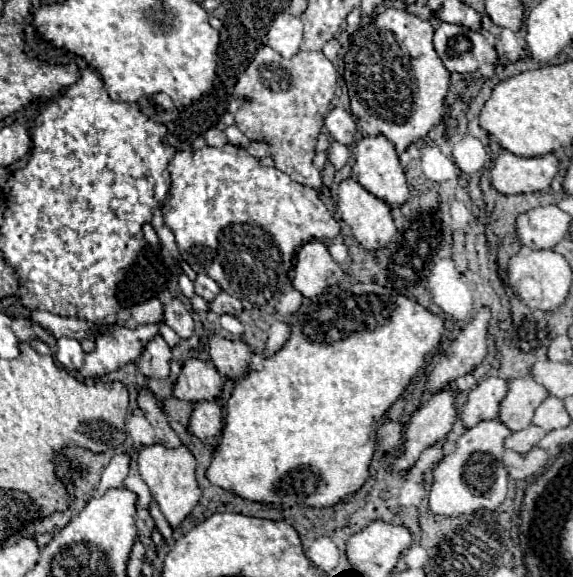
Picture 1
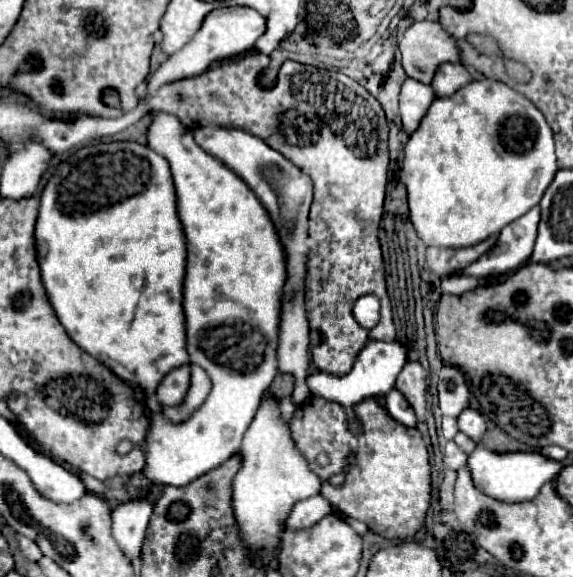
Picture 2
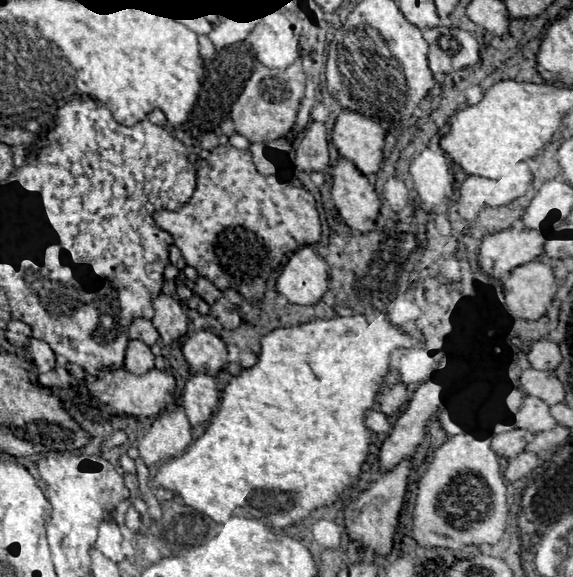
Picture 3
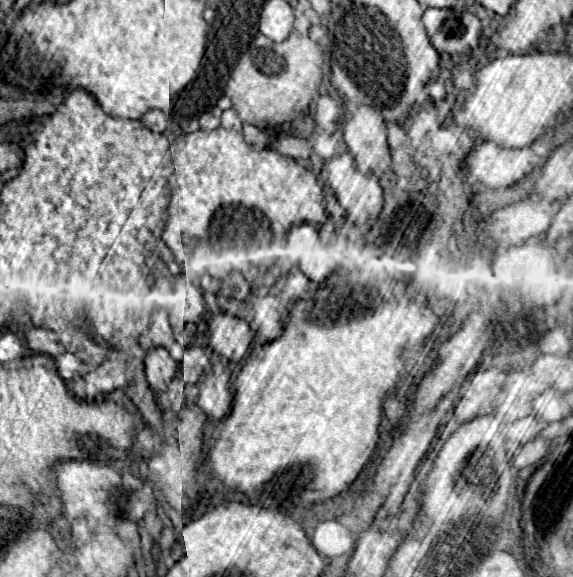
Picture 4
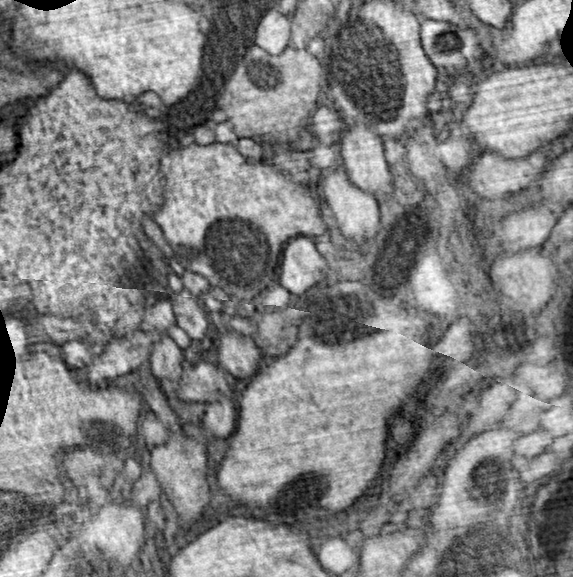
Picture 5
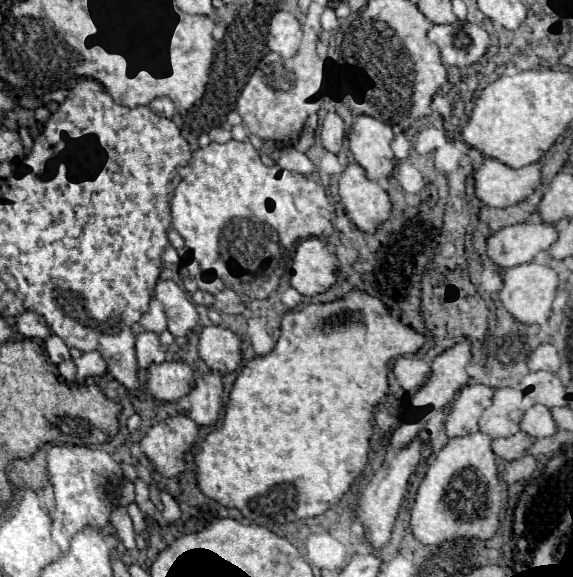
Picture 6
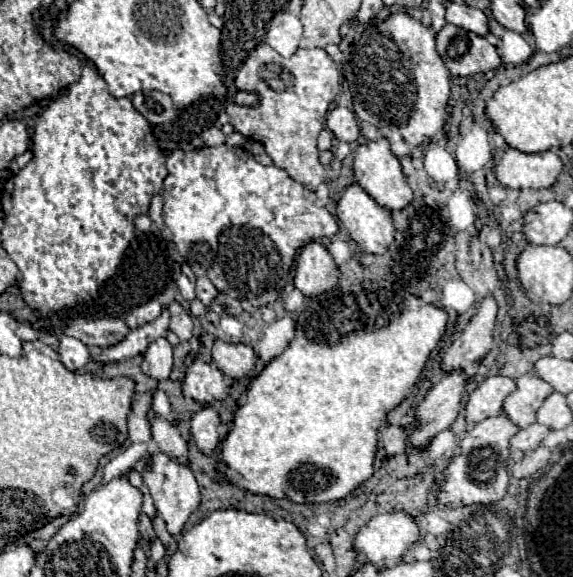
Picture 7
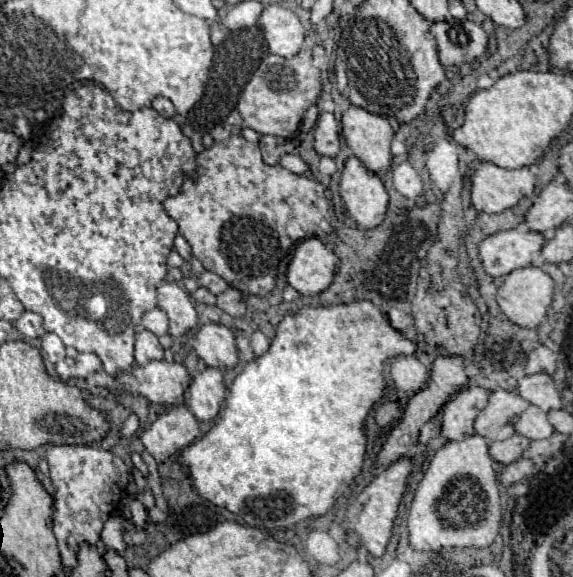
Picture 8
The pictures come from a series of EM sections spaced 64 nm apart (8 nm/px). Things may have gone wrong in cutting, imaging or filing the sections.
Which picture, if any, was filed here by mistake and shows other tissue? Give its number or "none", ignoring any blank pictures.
2

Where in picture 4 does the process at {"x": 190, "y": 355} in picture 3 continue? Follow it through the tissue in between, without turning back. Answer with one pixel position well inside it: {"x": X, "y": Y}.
{"x": 231, "y": 337}

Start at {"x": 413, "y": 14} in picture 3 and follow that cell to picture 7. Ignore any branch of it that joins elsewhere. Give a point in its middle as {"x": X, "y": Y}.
{"x": 470, "y": 19}

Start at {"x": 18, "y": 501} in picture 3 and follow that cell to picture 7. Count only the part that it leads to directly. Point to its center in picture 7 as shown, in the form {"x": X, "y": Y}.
{"x": 5, "y": 576}

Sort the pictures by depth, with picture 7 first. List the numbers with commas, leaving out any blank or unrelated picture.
7, 1, 5, 4, 6, 8, 3

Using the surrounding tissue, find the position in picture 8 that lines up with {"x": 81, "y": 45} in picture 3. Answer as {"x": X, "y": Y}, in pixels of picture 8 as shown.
{"x": 88, "y": 35}

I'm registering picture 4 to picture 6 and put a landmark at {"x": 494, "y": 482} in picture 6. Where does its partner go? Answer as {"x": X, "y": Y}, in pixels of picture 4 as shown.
{"x": 502, "y": 468}

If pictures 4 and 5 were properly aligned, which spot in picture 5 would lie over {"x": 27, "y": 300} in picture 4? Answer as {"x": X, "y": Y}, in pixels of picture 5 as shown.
{"x": 30, "y": 291}

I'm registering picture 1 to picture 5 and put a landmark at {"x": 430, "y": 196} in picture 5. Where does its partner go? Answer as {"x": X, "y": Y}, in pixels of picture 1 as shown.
{"x": 442, "y": 199}

